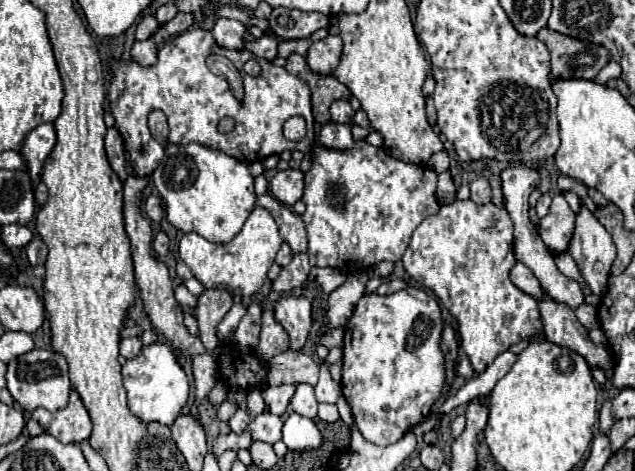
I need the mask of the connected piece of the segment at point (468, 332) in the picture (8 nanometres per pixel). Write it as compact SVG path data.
M454 200L442 206L438 214L428 216L414 230L402 256L408 276L432 290L456 318L462 340L460 346L476 372L486 370L510 344L522 340L544 342L538 302L518 290L508 276L508 270L516 264L512 230L512 220L504 206L498 208L494 202L474 204L472 200Z

